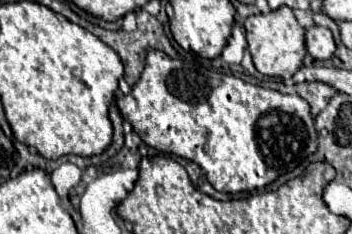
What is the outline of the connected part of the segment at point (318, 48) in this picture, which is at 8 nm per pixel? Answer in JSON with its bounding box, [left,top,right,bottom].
[306,26,336,60]

